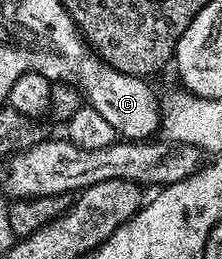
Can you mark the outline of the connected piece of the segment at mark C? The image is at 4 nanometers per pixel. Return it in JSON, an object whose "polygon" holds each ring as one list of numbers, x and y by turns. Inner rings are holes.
{"polygon":[[95,55,83,56,83,63,79,65,81,89,87,92,86,99,89,105,95,108,113,127,120,138,131,142,146,142,154,138,155,132,161,129,161,113,159,117,159,105,155,102,155,93,146,84,144,78,134,77,128,73,119,73,112,69,106,61]]}

